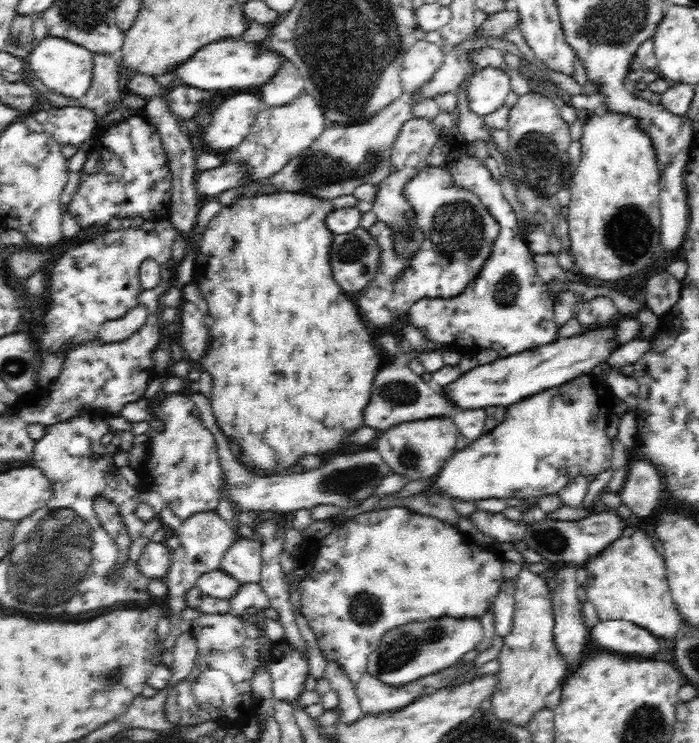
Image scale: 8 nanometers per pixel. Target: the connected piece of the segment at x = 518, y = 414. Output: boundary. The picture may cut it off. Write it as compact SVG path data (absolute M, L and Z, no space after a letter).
M582 375L560 387L546 390L510 405L505 419L490 431L458 450L436 473L436 480L420 495L425 500L434 498L456 498L462 502L478 502L487 498L540 498L546 494L557 494L570 478L578 474L586 477L599 475L611 468L612 439L606 437L607 416L610 410L603 404L597 390L599 383L592 375Z

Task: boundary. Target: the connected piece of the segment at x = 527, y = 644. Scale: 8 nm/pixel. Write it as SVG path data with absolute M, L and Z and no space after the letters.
M526 561L513 582L516 600L513 625L510 634L503 638L503 645L497 656L500 665L497 675L500 679L497 690L492 695L490 709L494 718L512 723L516 727L526 727L530 719L544 708L546 696L561 686L571 673L562 658L555 654L552 641L554 616L548 587L544 579L538 573L532 572L528 566Z

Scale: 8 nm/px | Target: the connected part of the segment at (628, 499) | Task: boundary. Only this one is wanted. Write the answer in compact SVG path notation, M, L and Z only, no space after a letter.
M646 458L630 461L627 475L621 484L618 498L628 506L633 515L652 516L660 507L664 492L664 480L658 469Z

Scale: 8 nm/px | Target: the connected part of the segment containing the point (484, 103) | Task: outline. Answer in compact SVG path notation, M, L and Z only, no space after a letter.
M486 66L469 79L468 104L476 114L483 117L504 105L512 91L511 78L505 70Z

